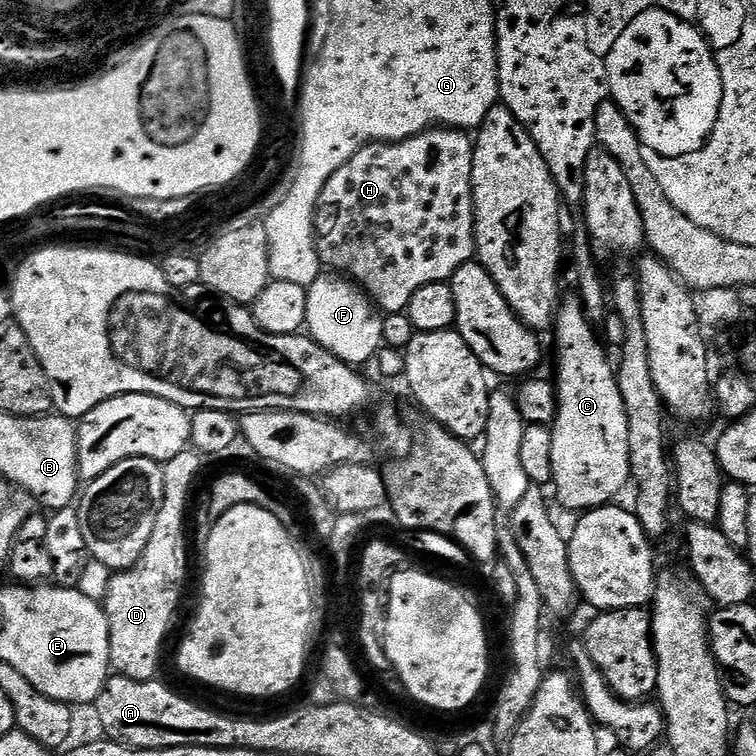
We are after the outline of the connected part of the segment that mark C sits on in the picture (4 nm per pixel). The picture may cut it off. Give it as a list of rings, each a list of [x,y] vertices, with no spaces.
[[[565,299],[561,303],[554,321],[556,332],[556,397],[558,410],[556,422],[551,425],[554,451],[550,454],[552,462],[552,484],[556,488],[556,496],[576,514],[583,514],[594,508],[611,505],[612,500],[630,484],[630,442],[626,434],[626,406],[622,402],[622,394],[618,390],[616,368],[608,361],[604,353],[605,345],[598,335],[597,329],[584,313],[584,306],[579,299]]]

